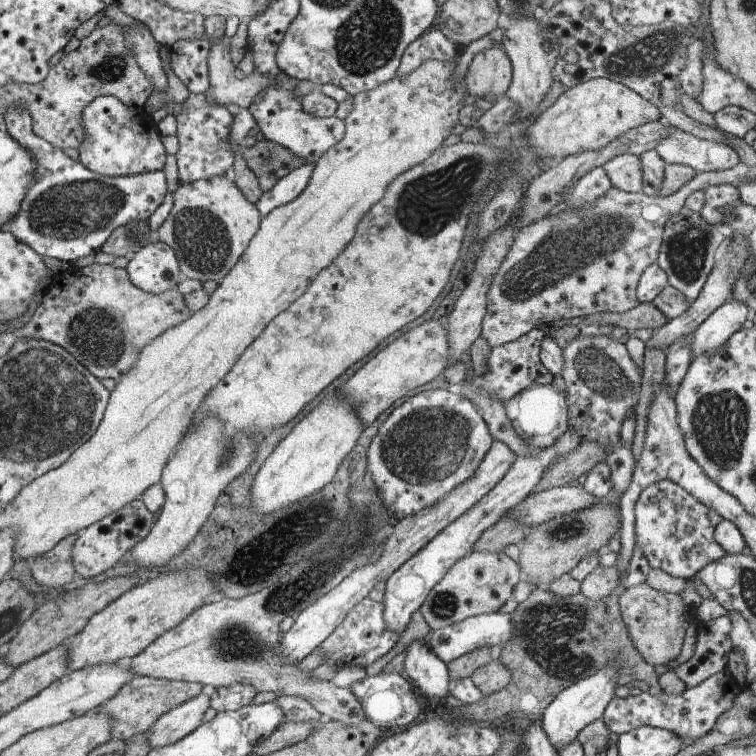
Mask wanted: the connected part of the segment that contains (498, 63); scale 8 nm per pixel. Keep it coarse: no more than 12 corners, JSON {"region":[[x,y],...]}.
{"region":[[503,46],[478,52],[464,79],[473,96],[500,96],[512,84]]}

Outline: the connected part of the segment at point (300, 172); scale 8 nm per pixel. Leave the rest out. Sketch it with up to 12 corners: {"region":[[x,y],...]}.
{"region":[[314,165],[282,177],[255,204],[261,214],[295,199],[308,184]]}

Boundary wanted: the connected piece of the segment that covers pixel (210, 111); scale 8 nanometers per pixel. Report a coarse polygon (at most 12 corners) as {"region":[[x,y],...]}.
{"region":[[190,93],[175,117],[181,183],[235,161],[233,115]]}

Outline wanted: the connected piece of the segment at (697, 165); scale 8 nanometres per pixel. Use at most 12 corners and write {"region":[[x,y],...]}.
{"region":[[673,126],[655,150],[666,164],[698,173],[740,162],[730,145]]}

